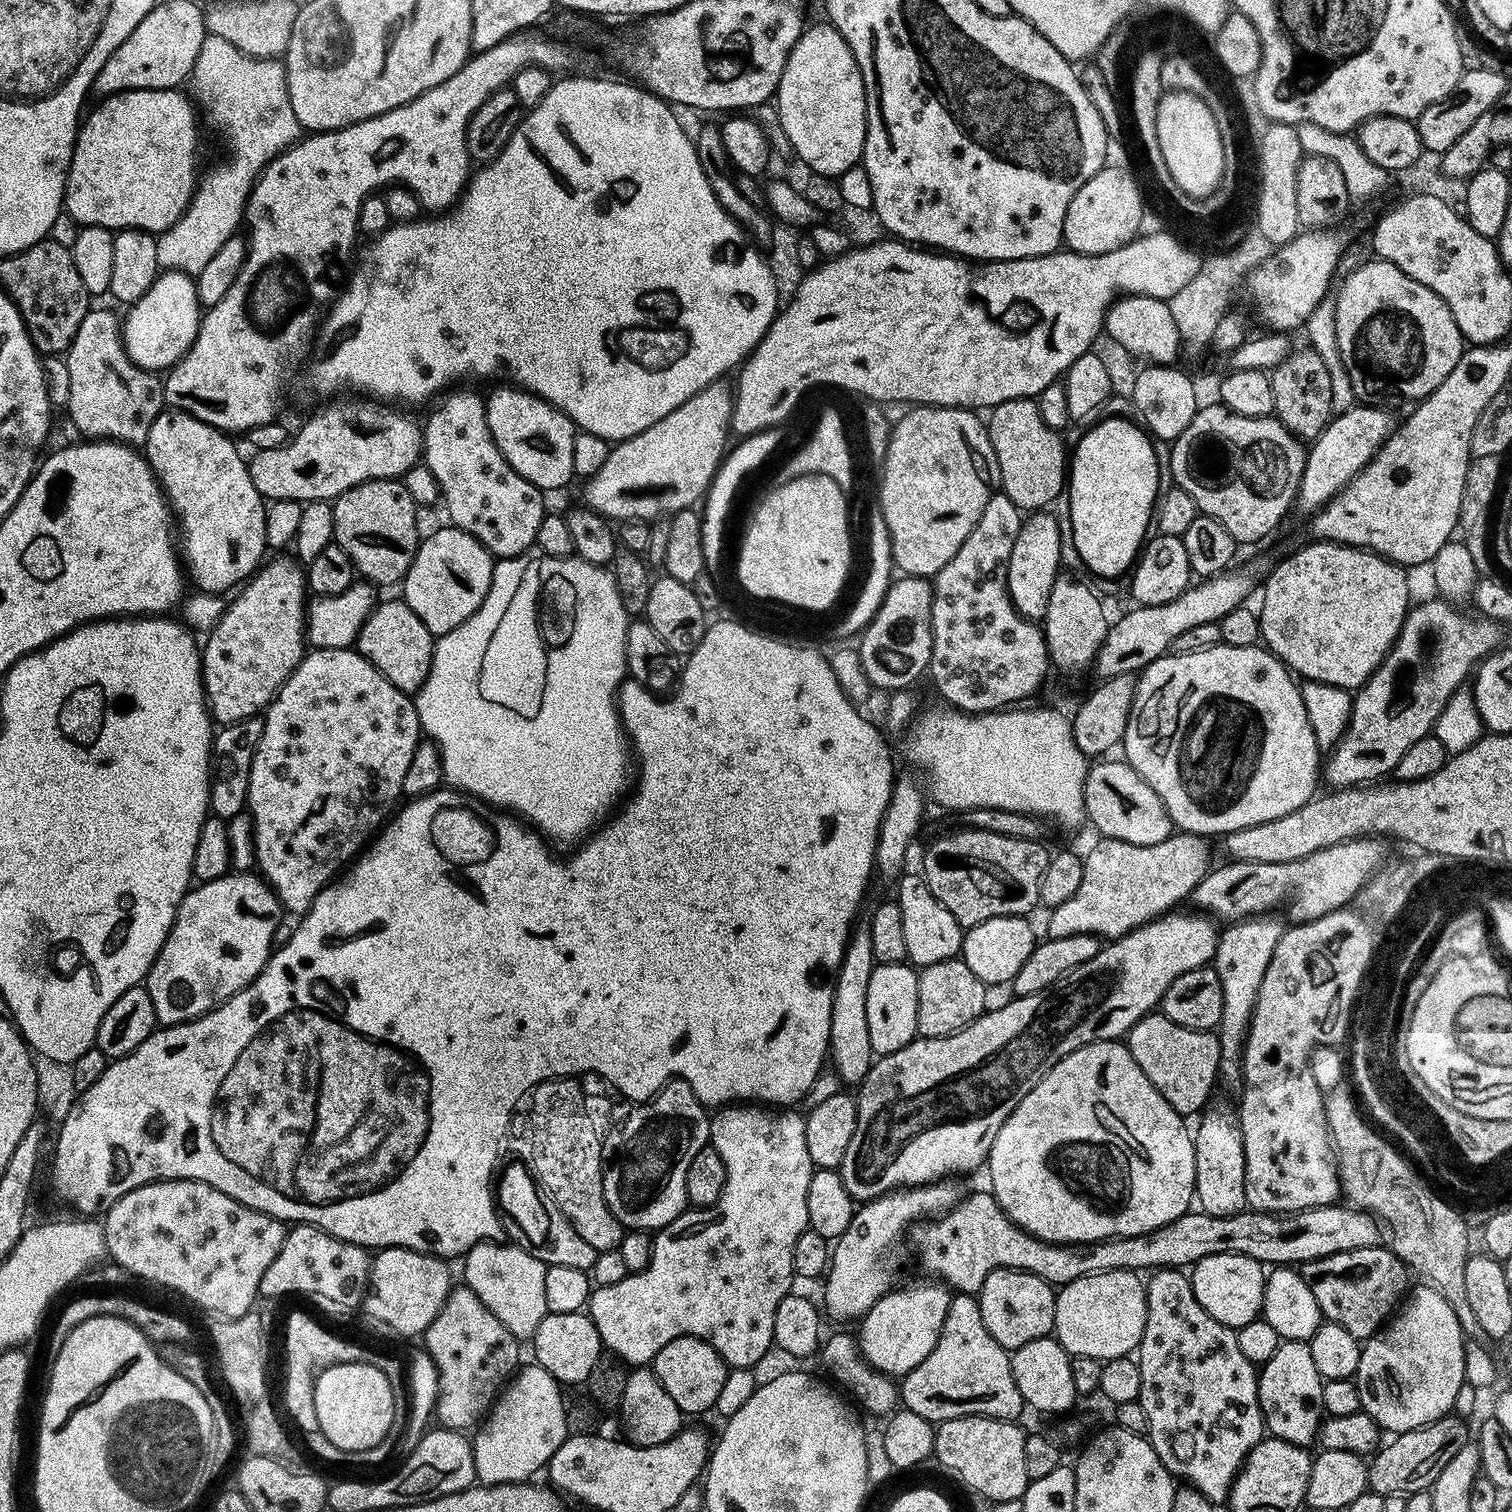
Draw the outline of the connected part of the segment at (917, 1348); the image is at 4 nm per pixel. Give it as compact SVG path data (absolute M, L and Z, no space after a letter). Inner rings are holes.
M943 1283L912 1284L909 1288L889 1290L859 1321L858 1343L860 1354L868 1365L886 1376L907 1376L934 1346L940 1337L942 1322L946 1322L946 1310L953 1293Z

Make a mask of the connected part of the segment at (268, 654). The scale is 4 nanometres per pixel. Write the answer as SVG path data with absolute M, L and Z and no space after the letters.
M295 559L267 561L245 583L238 598L225 607L224 614L207 635L201 651L201 672L209 713L219 724L232 724L242 718L259 715L271 704L278 689L300 665L306 655L308 591L303 569Z

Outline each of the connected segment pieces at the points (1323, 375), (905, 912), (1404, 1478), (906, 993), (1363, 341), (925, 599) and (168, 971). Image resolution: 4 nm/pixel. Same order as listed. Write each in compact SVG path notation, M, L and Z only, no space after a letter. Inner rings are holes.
M1309 346L1289 351L1288 357L1271 369L1273 413L1302 442L1313 442L1332 420L1332 394L1330 373L1319 354Z
M923 875L899 877L900 885L896 888L894 899L902 910L902 934L906 937L906 954L913 965L920 968L929 968L934 962L946 962L957 959L964 947L965 929L960 923L930 894L930 886L926 886Z
M1449 1414L1421 1428L1393 1435L1392 1441L1377 1448L1367 1461L1369 1489L1382 1497L1390 1494L1409 1497L1415 1492L1429 1491L1438 1474L1454 1459L1454 1454L1470 1442L1468 1423L1465 1417Z
M908 962L877 964L872 969L870 987L866 990L866 1026L870 1026L870 1046L877 1057L889 1056L917 1039L919 981L917 969Z
M1365 259L1356 265L1355 269L1347 273L1343 277L1344 281L1340 284L1340 293L1334 296L1336 303L1334 328L1337 331L1338 353L1341 355L1342 365L1345 366L1349 375L1355 399L1365 405L1388 406L1391 400L1419 402L1434 390L1438 390L1438 386L1442 386L1442 382L1446 382L1446 374L1450 374L1450 370L1454 370L1454 366L1458 366L1458 358L1462 358L1462 354L1466 350L1464 335L1458 330L1458 322L1454 322L1454 314L1450 314L1446 302L1438 294L1434 294L1434 290L1422 286L1422 282L1414 282L1414 278L1410 278L1402 270L1398 270L1398 266L1394 266L1389 260L1371 259L1368 261Z
M901 575L893 579L880 608L873 615L862 635L859 637L858 651L860 655L859 669L863 679L869 680L876 688L887 690L908 690L912 683L927 673L928 663L932 657L932 580L923 576Z
M232 870L217 880L205 880L189 887L176 911L172 930L146 977L146 987L150 1002L154 1002L157 1021L161 1025L171 1026L196 1020L244 989L268 964L268 957L274 951L274 930L281 915L282 905L272 885L251 871Z

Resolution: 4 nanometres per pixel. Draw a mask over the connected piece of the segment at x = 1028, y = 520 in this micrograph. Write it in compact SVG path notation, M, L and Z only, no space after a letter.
M1036 510L1023 517L1018 538L1014 538L1014 551L1010 553L1008 567L1008 592L1012 596L1012 605L1020 615L1033 622L1043 621L1050 590L1061 575L1060 568L1060 524L1051 516L1051 511Z

